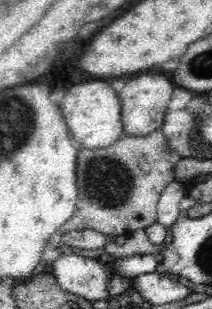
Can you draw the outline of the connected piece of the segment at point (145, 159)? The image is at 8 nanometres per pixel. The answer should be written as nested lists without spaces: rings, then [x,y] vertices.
[[[162,129],[142,137],[121,136],[111,145],[97,150],[78,148],[76,183],[78,201],[75,214],[56,233],[92,228],[107,236],[130,236],[134,230],[156,221],[156,208],[162,190],[174,181],[173,167],[179,158],[166,148]]]

